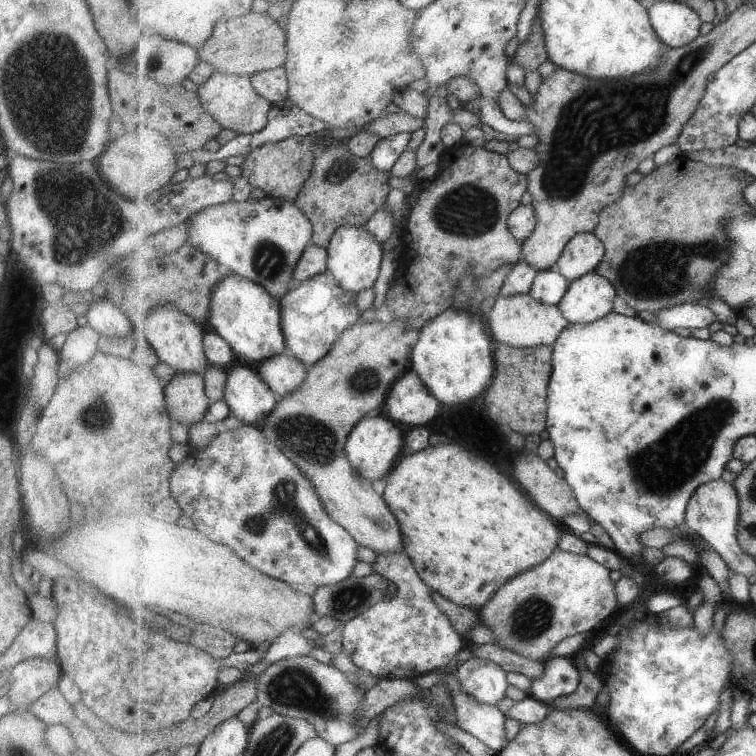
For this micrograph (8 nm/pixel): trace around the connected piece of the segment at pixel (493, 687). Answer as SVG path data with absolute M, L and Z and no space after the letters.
M471 657L457 668L461 690L469 696L495 706L507 696L507 672L488 659Z

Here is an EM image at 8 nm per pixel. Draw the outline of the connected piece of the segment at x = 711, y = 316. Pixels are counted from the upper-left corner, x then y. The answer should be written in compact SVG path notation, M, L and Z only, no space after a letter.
M685 303L657 312L653 324L670 331L675 328L695 330L695 328L711 326L715 320L717 320L717 314L704 304Z

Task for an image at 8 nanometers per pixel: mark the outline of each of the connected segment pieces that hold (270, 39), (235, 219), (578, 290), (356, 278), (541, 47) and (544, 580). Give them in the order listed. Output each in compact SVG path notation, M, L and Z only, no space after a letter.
M252 10L249 14L231 16L219 20L215 34L207 44L199 47L199 58L213 64L216 72L249 75L284 66L286 57L287 32L269 14Z
M266 196L205 208L193 214L174 237L187 239L219 264L261 284L271 296L279 297L290 292L295 268L313 234L314 224L295 201Z
M596 270L571 282L558 304L570 323L589 324L615 308L616 286Z
M339 226L328 246L329 260L328 270L331 271L337 282L343 286L343 290L359 294L367 288L373 288L383 262L383 248L373 232L367 230L367 226Z
M536 17L532 22L529 38L518 46L513 60L509 60L509 65L511 63L517 64L526 73L534 70L539 71L539 66L549 59L550 56L545 40L545 32L541 28L539 18Z
M557 548L549 559L539 566L533 566L521 572L523 576L511 580L499 590L495 600L489 600L480 609L481 623L489 626L497 636L495 646L515 652L527 658L544 663L551 657L551 652L559 642L570 636L596 630L600 622L618 607L616 584L611 580L611 571L595 562L585 554L575 554Z

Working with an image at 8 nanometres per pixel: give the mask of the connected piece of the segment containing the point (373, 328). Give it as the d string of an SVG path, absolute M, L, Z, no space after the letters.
M391 319L387 324L376 320L359 321L343 334L341 340L325 358L309 368L307 380L295 392L283 396L273 411L264 418L265 421L260 422L261 425L265 425L261 427L265 430L265 436L271 442L275 442L281 448L281 452L289 456L303 470L303 474L315 484L317 494L329 516L350 532L360 546L369 546L376 553L383 552L383 554L404 550L405 538L397 516L391 512L382 489L373 481L365 480L355 472L353 464L347 458L346 442L359 420L377 412L377 408L386 402L393 384L409 369L411 346L399 340L405 334L406 327L406 320Z

